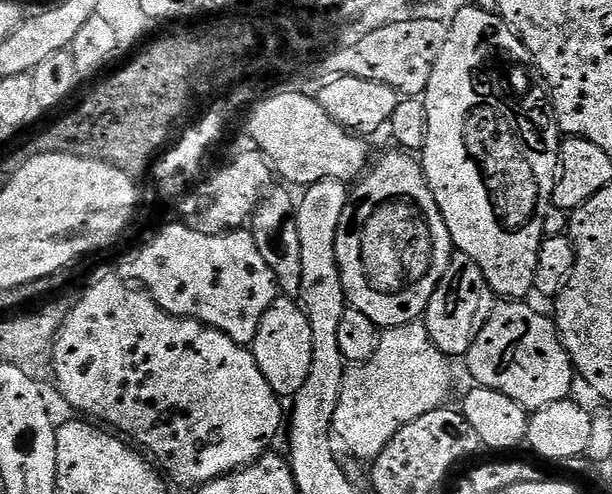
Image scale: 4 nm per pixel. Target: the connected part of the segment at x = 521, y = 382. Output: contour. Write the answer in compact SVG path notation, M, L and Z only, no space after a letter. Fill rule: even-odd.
M528 301L497 302L466 356L473 384L506 393L510 401L518 401L529 413L569 398L574 378L572 358L562 345L555 322L530 304Z

